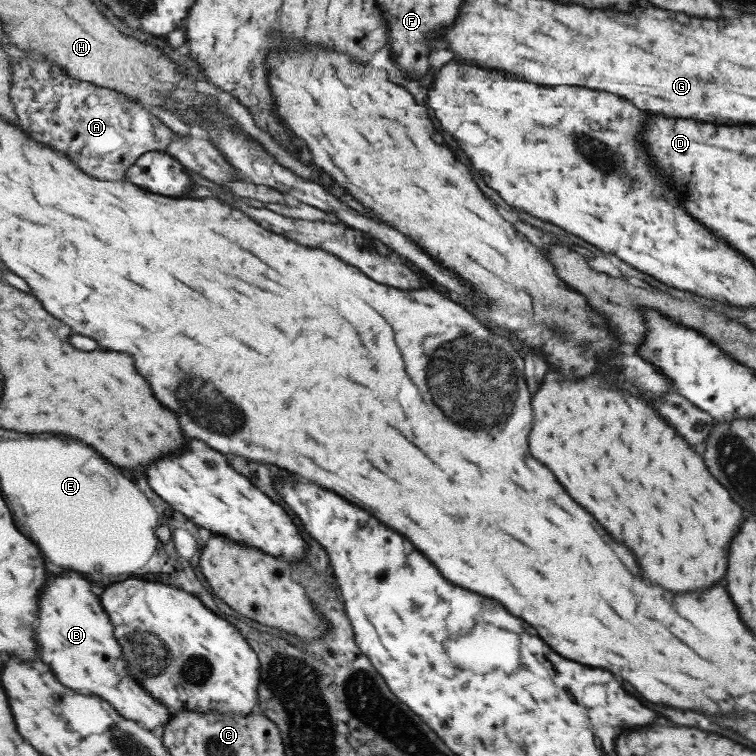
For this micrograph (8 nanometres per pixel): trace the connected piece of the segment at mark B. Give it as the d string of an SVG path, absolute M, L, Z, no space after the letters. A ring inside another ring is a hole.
M79 572L51 574L47 588L43 588L43 616L39 616L39 656L51 668L63 684L83 694L99 694L114 709L129 720L137 721L145 728L161 732L171 722L173 712L151 696L130 670L121 643L113 636L113 621L103 608L99 596L91 584L81 578Z

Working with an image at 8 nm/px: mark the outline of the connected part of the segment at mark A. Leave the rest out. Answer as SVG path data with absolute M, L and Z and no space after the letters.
M13 58L13 72L14 90L10 96L13 97L15 113L18 114L22 129L41 143L70 156L83 171L99 180L123 181L130 168L144 155L165 151L167 144L173 142L176 133L163 120L153 116L143 106L129 102L123 93L98 87L92 82L75 80L59 65L40 59Z

